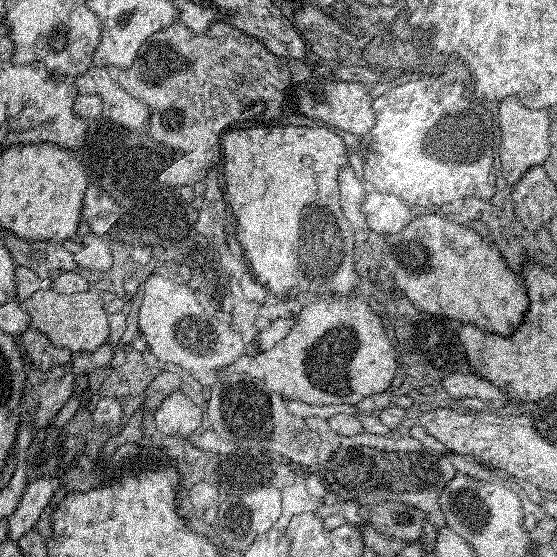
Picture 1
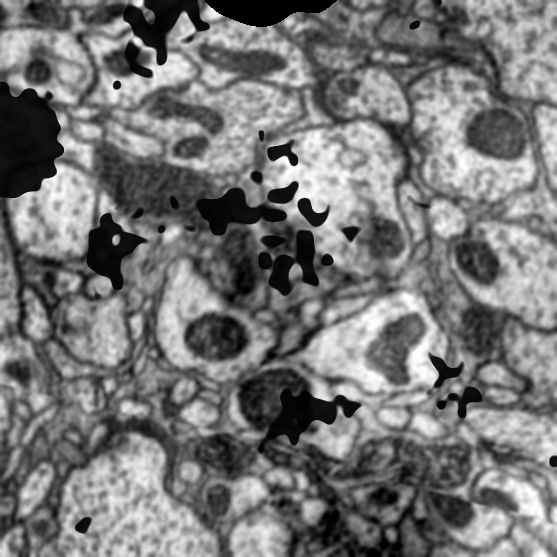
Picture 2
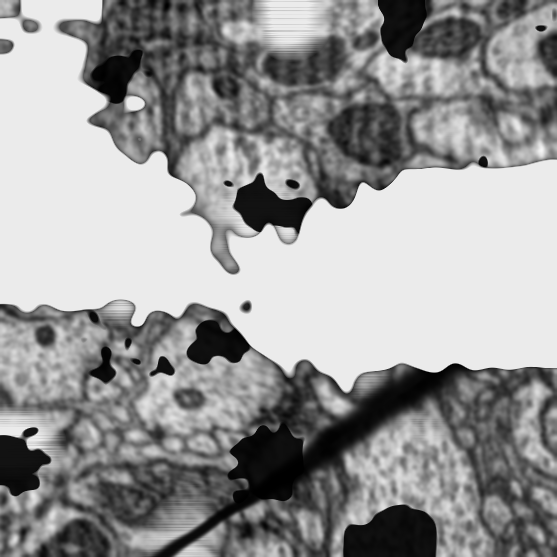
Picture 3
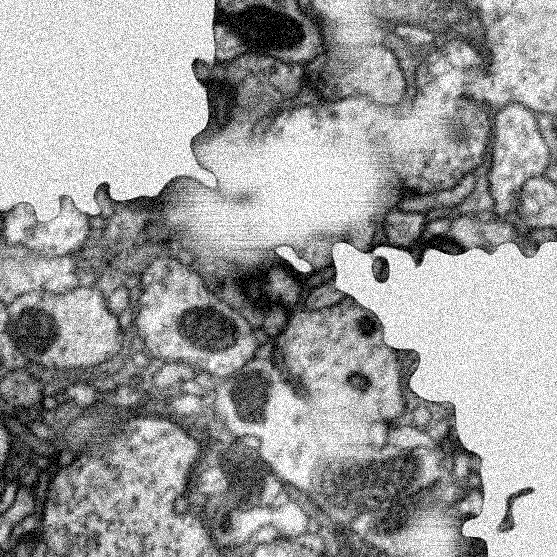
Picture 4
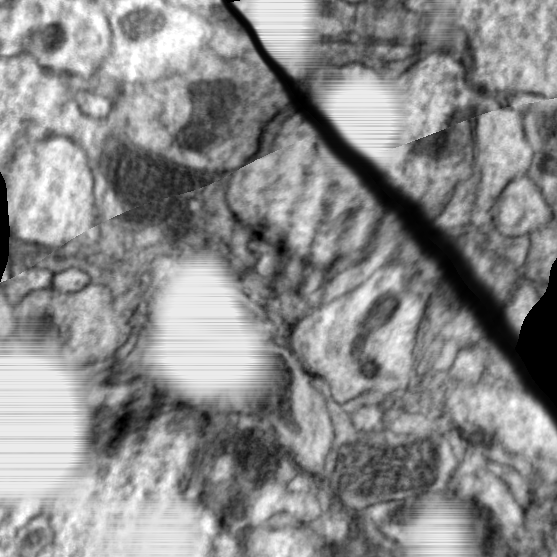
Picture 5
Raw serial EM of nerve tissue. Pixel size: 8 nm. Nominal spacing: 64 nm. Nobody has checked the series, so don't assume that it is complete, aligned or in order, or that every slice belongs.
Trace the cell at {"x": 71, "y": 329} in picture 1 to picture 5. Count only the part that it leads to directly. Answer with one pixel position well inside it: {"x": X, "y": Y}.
{"x": 76, "y": 328}

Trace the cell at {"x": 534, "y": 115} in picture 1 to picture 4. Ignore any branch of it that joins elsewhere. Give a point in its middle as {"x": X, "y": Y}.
{"x": 518, "y": 152}

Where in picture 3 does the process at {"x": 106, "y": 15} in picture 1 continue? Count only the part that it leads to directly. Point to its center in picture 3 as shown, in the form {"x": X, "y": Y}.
{"x": 440, "y": 52}

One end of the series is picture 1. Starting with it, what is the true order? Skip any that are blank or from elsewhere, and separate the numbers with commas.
1, 2, 5, 4, 3

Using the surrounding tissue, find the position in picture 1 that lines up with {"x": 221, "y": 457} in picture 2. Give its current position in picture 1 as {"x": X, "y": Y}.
{"x": 245, "y": 476}

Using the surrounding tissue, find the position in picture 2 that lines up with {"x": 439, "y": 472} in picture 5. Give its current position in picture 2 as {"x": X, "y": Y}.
{"x": 467, "y": 475}

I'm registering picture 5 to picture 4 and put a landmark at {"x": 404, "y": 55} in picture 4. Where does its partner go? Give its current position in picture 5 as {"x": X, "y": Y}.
{"x": 384, "y": 73}

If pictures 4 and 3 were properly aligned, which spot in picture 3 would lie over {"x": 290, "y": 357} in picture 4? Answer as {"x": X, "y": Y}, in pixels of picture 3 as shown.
{"x": 275, "y": 393}

